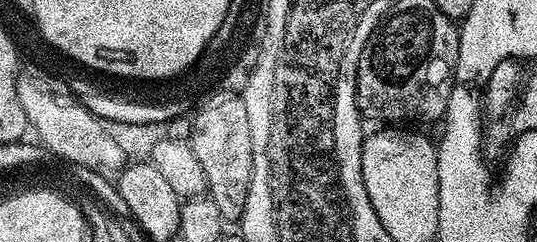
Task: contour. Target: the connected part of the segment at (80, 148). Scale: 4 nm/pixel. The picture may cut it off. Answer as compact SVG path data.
M20 75L17 79L17 98L25 112L28 127L39 136L38 141L48 153L66 161L91 167L95 170L122 169L126 163L125 152L122 146L112 137L110 131L102 130L91 122L94 114L85 109L82 104L67 111L66 106L57 100L39 81L33 80L29 75Z

